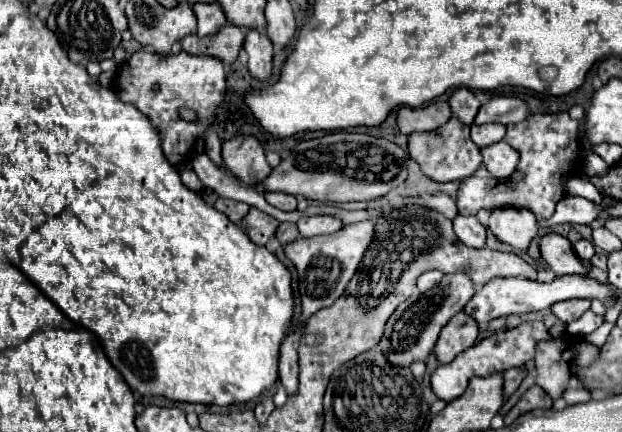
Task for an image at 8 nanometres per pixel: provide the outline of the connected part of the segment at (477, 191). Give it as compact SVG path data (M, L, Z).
M557 112L557 114L529 114L523 122L509 124L507 126L507 134L505 134L505 142L509 146L513 146L521 154L521 160L519 160L517 170L523 172L525 178L521 182L517 182L517 186L513 186L511 178L497 180L497 178L477 178L477 176L471 176L471 178L461 180L459 190L457 190L457 208L459 208L459 212L463 216L471 216L471 214L477 214L481 208L487 210L487 208L497 208L497 206L519 206L519 208L521 206L527 206L527 208L531 208L531 212L535 212L537 218L549 218L555 212L557 202L561 200L563 184L581 166L581 162L579 162L577 126L579 126L579 122L573 120L567 112Z

